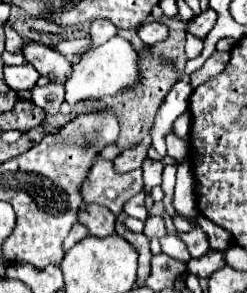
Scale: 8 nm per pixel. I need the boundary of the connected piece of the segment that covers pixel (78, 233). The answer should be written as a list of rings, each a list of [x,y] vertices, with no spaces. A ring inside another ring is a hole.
[[[76,222],[76,226],[72,226],[72,230],[70,230],[70,234],[66,236],[66,240],[64,240],[64,252],[68,252],[76,242],[80,242],[80,240],[84,240],[88,236],[88,232],[84,230],[84,226],[78,226],[78,222]]]

